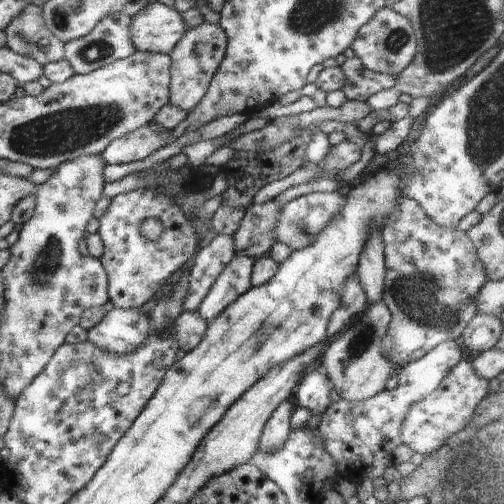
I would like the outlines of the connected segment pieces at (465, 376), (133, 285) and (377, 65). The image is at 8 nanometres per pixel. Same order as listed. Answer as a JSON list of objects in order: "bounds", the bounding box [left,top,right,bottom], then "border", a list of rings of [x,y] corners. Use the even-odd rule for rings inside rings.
[{"bounds":[401,362,488,458],"border":[[[458,362],[432,394],[409,406],[401,427],[402,443],[424,458],[436,452],[469,423],[478,403],[488,394],[488,384],[488,380],[473,369],[471,362]]]},{"bounds":[97,187,202,310],"border":[[[154,187],[116,195],[99,223],[97,233],[104,245],[99,259],[107,274],[109,300],[121,309],[147,310],[178,273],[191,264],[202,244],[174,198]],[[147,218],[158,219],[163,224],[163,231],[155,240],[140,233],[140,224]]]},{"bounds":[351,7,417,75],"border":[[[382,7],[363,27],[359,28],[351,48],[364,67],[377,73],[397,75],[402,72],[414,58],[417,49],[415,30],[411,21],[398,11]]]}]

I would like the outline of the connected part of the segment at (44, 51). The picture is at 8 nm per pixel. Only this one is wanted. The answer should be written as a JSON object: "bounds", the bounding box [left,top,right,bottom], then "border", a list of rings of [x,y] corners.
{"bounds":[6,3,65,64],"border":[[[28,3],[6,27],[7,47],[45,64],[64,59],[65,43],[46,26],[42,7]]]}

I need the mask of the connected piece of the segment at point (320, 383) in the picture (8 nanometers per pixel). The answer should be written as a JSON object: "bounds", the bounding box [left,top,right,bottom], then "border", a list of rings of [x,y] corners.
{"bounds":[297,366,332,414],"border":[[[315,366],[306,370],[297,388],[298,404],[310,410],[312,414],[323,414],[332,403],[330,401],[331,388],[330,380],[321,368]]]}

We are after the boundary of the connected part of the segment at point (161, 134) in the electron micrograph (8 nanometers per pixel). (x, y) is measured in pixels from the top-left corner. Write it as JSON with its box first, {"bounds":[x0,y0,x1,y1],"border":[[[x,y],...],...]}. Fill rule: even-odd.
{"bounds":[101,122,170,165],"border":[[[150,122],[134,132],[114,139],[101,152],[101,159],[106,165],[121,165],[141,161],[157,148],[164,146],[170,132],[160,125]]]}

